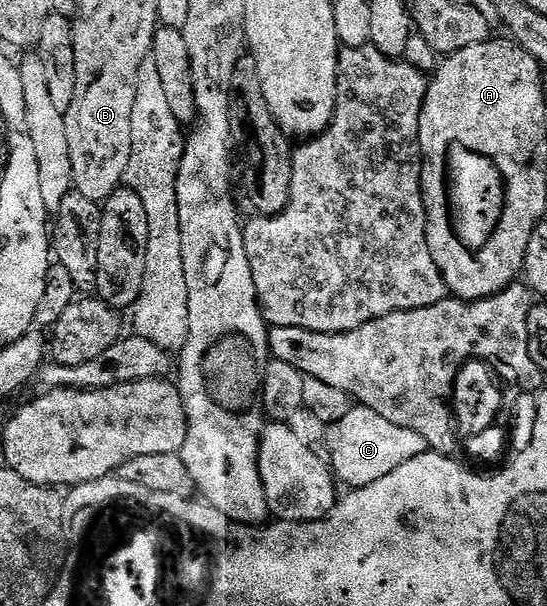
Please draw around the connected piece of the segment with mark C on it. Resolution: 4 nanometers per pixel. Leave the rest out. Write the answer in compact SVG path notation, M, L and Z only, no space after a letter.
M355 405L343 417L343 421L328 424L325 435L325 447L329 450L327 462L336 478L346 488L366 487L387 473L395 473L399 465L407 465L411 457L419 457L429 450L429 443L415 429L403 429L385 418L379 417L375 409Z

